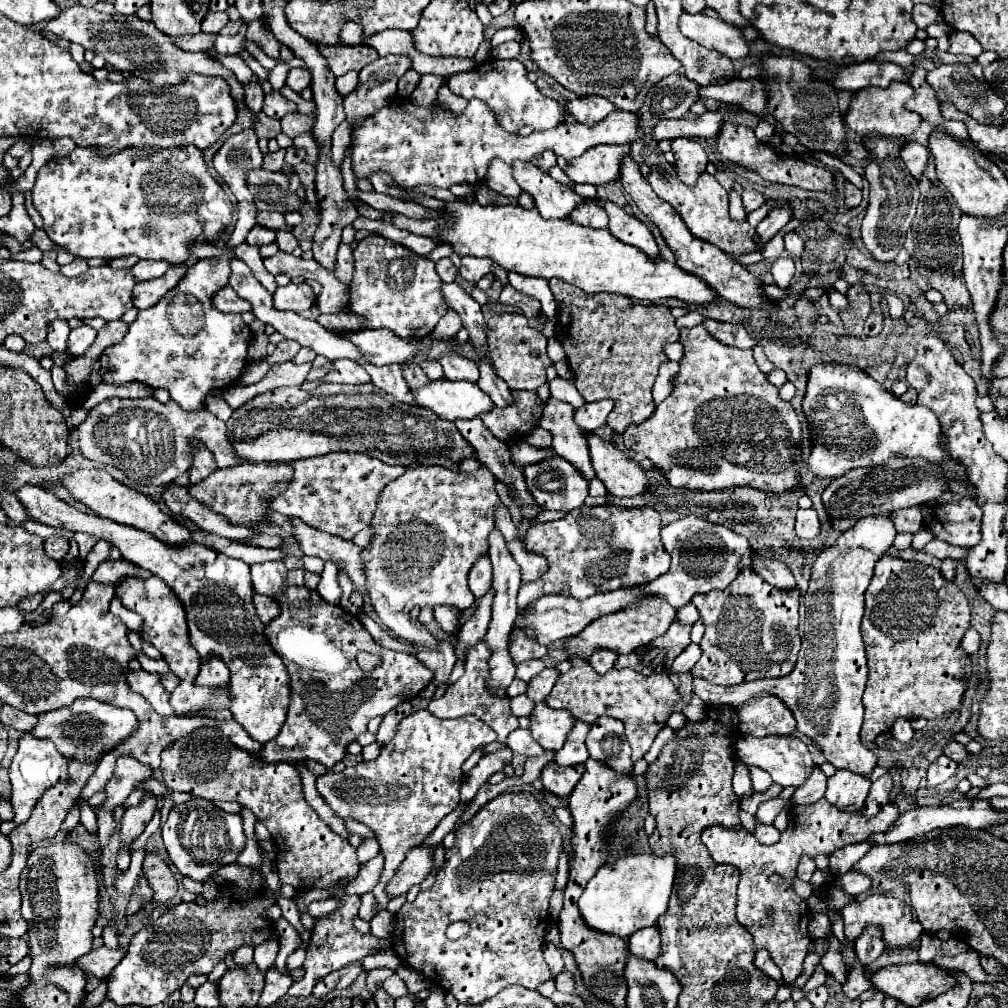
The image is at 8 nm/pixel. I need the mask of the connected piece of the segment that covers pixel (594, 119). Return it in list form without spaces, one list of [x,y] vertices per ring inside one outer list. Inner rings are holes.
[[[584,95],[568,101],[566,109],[578,119],[578,123],[594,127],[594,123],[600,123],[600,119],[604,119],[616,107],[600,95]]]

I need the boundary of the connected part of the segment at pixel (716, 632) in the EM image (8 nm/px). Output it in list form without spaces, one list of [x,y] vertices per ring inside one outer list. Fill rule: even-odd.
[[[742,571],[742,575],[738,575],[738,579],[726,591],[694,595],[692,603],[698,607],[700,617],[704,619],[706,633],[700,641],[702,657],[694,665],[692,675],[714,685],[740,685],[760,677],[788,675],[794,669],[800,651],[798,597],[798,589],[778,591],[752,571]],[[762,661],[768,661],[768,673],[742,671]]]

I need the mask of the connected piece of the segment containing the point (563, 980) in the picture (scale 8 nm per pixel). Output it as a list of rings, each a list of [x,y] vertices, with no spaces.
[[[562,971],[554,981],[556,981],[556,989],[558,989],[558,991],[576,993],[576,989],[574,989],[574,977],[572,977],[570,971]]]

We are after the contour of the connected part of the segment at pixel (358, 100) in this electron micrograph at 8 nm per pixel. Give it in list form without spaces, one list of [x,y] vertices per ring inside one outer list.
[[[406,55],[378,57],[374,63],[360,71],[358,87],[344,97],[346,119],[352,127],[358,127],[376,109],[386,107],[396,97],[398,79],[412,69],[412,61]]]

